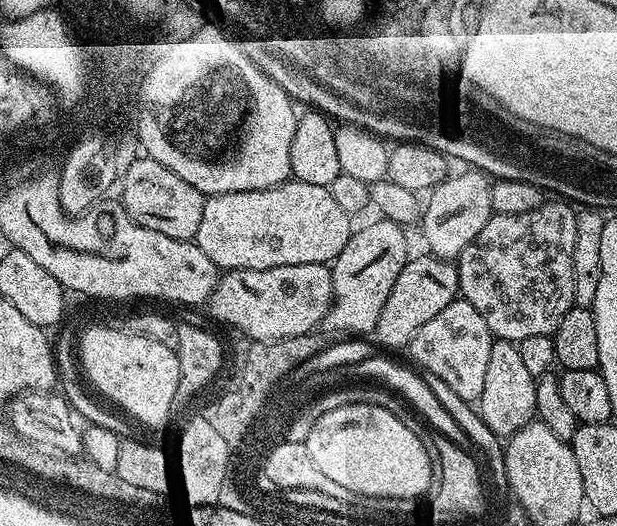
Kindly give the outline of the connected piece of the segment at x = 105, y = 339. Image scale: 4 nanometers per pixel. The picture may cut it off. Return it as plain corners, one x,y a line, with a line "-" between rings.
108,325
92,326
81,333
78,339
79,363
82,374
90,383
91,389
101,399
107,400
113,407
119,408
124,414
136,418
141,427
164,426
172,414
172,405
177,405
179,392
180,366
175,349
158,344
141,336
126,336
125,333
111,330

